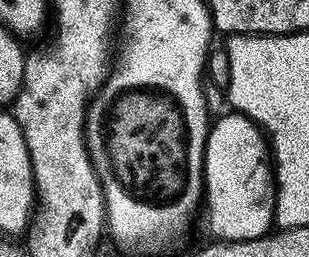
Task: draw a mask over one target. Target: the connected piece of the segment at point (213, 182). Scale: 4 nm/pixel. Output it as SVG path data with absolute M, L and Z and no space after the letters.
M227 112L211 123L208 143L204 145L204 192L202 195L202 214L204 222L213 239L230 241L249 241L267 235L274 226L276 210L276 184L274 166L270 161L270 143L262 133L261 127L251 122L245 114Z

